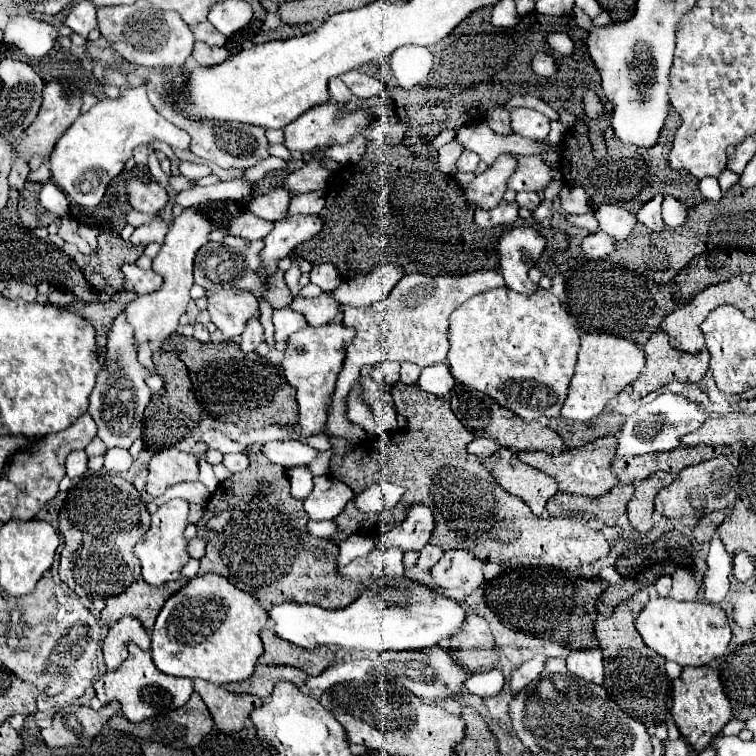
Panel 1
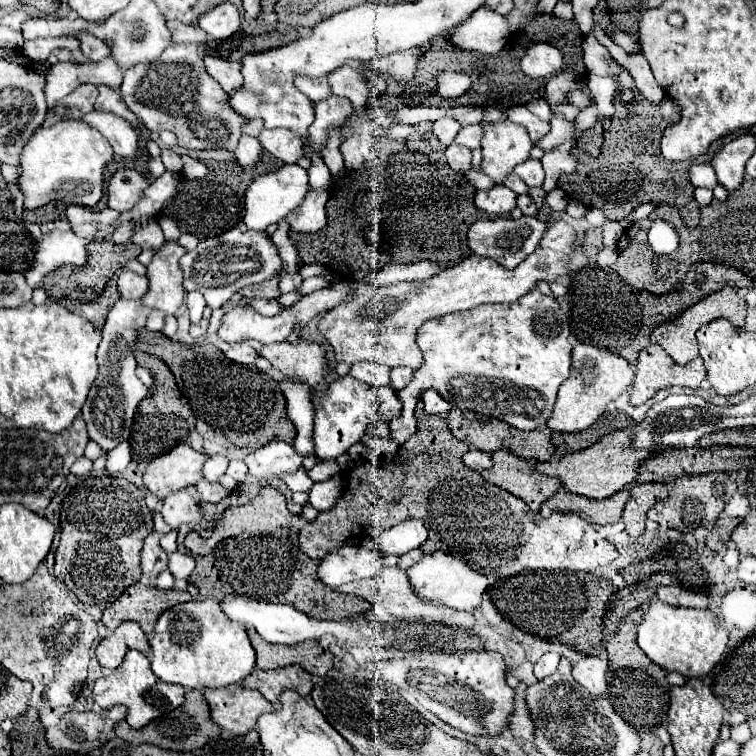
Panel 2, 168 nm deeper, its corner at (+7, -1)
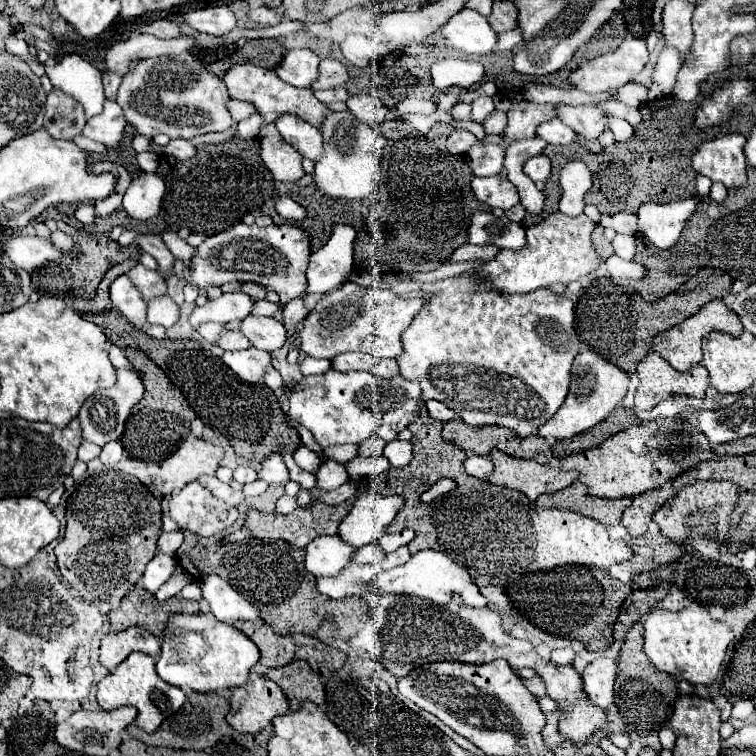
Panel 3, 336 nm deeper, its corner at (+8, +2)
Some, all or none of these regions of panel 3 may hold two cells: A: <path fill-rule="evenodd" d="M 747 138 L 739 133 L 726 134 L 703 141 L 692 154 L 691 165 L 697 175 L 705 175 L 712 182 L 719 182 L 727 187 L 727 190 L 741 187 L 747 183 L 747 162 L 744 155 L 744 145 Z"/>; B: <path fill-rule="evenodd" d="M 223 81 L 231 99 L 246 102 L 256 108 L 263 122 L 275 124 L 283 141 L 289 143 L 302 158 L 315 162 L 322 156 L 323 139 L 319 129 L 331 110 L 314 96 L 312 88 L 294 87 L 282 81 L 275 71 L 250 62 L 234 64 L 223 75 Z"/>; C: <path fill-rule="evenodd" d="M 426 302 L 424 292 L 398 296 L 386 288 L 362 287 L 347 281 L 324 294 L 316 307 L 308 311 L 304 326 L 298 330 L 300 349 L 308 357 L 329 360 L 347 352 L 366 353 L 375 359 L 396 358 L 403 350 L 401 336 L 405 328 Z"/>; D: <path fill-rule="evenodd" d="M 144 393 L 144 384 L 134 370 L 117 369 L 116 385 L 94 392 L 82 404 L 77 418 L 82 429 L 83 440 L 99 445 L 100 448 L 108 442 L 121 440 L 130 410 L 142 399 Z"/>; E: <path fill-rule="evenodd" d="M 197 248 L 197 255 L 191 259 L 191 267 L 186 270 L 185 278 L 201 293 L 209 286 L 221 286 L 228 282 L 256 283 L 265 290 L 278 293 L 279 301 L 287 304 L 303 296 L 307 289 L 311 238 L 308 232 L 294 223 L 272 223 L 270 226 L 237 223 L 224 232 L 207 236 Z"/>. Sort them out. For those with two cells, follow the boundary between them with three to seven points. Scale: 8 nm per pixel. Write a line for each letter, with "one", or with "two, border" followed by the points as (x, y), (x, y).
A: one
B: two, border (275, 123), (282, 114), (288, 113), (299, 116), (318, 129)
C: one
D: one
E: one

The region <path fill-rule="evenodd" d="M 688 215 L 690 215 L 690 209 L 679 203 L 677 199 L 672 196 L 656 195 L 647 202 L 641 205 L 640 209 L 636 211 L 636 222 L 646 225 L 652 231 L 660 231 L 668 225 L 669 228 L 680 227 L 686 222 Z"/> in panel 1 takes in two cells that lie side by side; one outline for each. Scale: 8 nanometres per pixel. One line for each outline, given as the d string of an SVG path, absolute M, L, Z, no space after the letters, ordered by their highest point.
M656 195L641 205L636 211L636 222L646 225L652 231L660 231L665 228L664 221L661 217L661 206L664 196Z
M664 196L661 206L661 217L665 226L669 228L680 227L686 222L688 215L690 215L690 209L679 203L677 199L672 196Z

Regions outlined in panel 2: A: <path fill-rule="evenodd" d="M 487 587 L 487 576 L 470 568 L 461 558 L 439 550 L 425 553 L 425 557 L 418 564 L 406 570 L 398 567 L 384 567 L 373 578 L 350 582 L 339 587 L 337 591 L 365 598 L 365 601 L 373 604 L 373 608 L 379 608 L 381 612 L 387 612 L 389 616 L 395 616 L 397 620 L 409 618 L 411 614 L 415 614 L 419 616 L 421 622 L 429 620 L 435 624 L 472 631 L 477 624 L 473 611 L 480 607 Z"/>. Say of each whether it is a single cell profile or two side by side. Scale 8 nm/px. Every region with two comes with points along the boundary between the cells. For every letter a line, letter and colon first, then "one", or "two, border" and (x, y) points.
A: two, border (406, 570), (408, 582), (413, 590), (424, 600), (431, 600), (454, 609), (472, 611)

